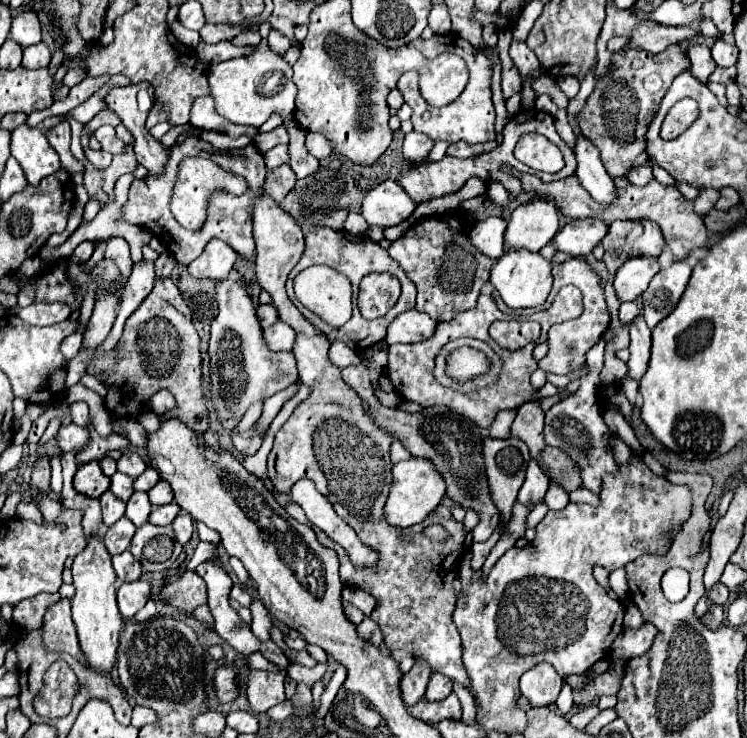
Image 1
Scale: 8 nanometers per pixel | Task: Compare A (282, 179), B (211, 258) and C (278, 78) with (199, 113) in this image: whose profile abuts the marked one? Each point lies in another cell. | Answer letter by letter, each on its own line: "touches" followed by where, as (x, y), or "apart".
A: apart
B: apart
C: touches (226, 118)

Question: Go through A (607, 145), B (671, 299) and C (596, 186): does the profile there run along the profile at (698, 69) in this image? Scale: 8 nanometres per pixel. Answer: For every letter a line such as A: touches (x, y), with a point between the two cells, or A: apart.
A: touches (689, 61)
B: apart
C: apart

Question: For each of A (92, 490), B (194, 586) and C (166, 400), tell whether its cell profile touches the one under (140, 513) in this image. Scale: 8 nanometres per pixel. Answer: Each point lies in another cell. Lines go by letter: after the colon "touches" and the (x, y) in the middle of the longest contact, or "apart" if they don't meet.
A: apart
B: apart
C: apart

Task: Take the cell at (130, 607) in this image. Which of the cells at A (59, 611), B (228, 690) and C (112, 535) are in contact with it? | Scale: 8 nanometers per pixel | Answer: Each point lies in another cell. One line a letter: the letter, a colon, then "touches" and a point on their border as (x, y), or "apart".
A: apart
B: apart
C: apart

